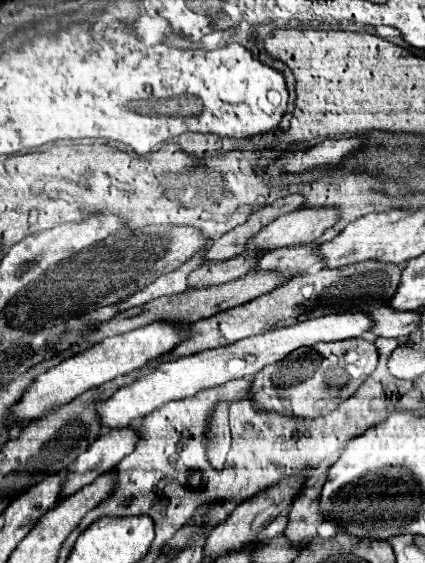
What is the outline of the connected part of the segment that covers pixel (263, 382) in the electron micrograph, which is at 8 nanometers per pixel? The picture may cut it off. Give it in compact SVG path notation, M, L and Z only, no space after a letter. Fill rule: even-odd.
M358 338L358 356L350 356L350 340L316 344L312 348L300 348L280 360L278 364L268 364L254 376L250 388L250 400L258 412L278 412L282 416L294 414L294 406L300 400L300 416L324 416L328 410L336 408L342 400L350 398L350 384L362 384L378 364L378 352L374 342Z

